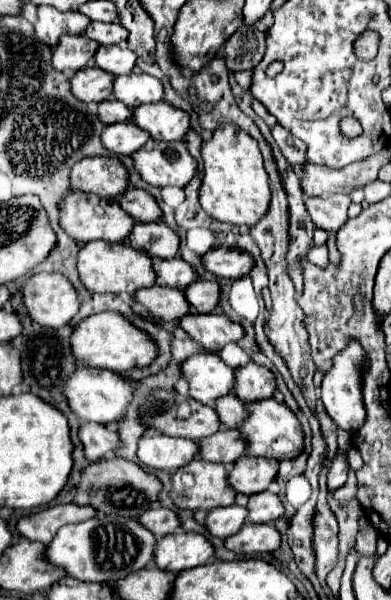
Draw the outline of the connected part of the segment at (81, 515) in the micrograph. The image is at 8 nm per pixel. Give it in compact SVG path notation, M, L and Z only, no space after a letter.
M66 503L66 505L54 505L54 507L48 507L44 511L22 517L18 521L16 529L26 539L40 541L40 543L48 545L60 527L70 525L70 523L78 523L78 521L88 521L92 517L96 517L94 507L90 507L90 505L80 507L76 503Z

